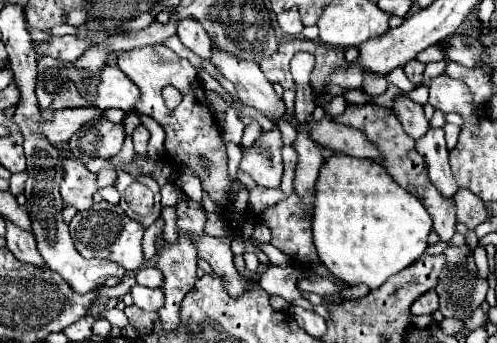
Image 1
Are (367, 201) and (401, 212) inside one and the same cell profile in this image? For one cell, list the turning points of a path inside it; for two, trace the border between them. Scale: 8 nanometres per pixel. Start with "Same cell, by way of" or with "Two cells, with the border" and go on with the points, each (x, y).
Same cell, by way of (384, 208)

